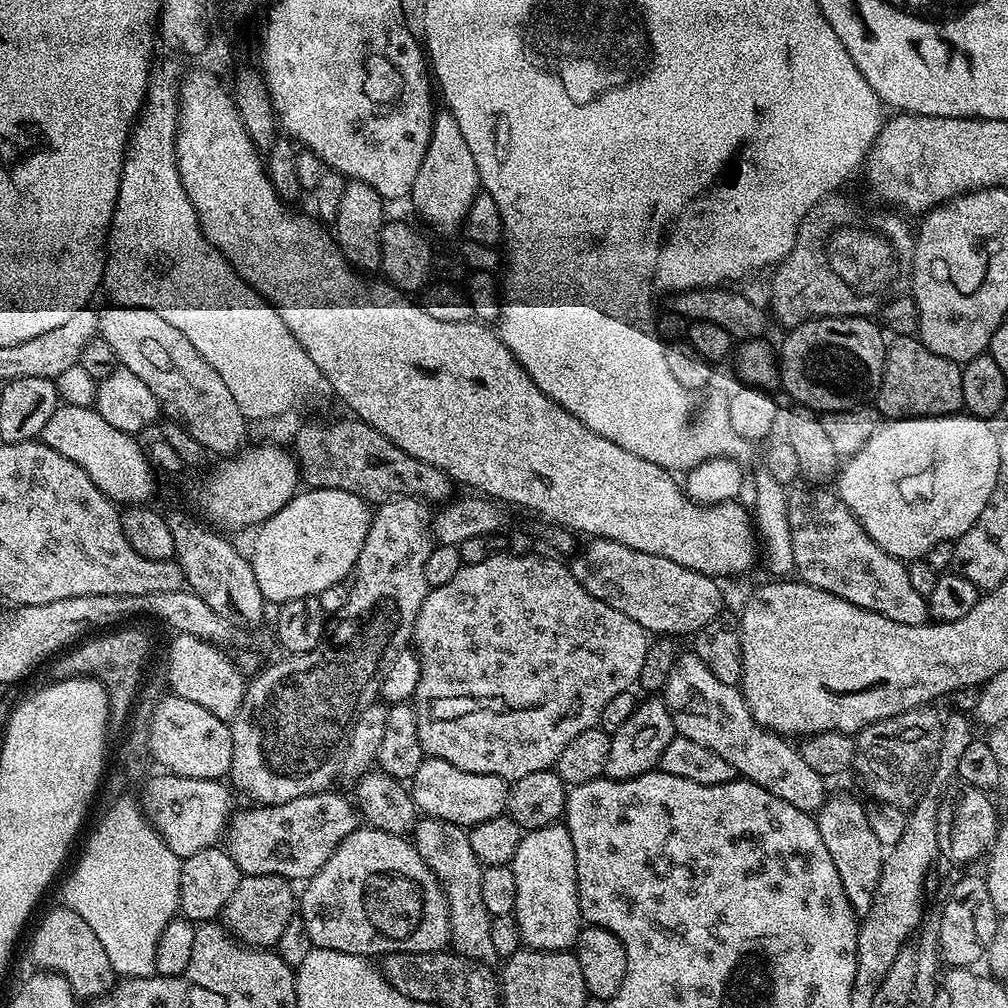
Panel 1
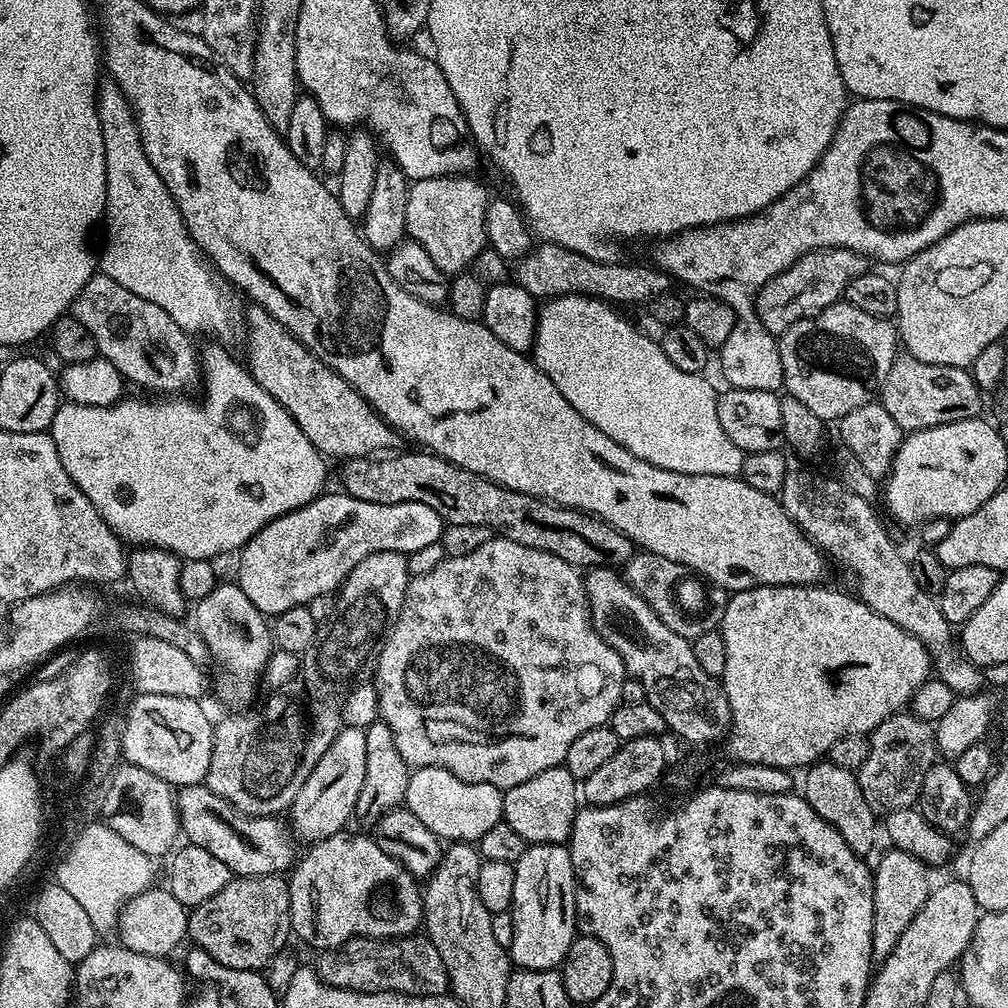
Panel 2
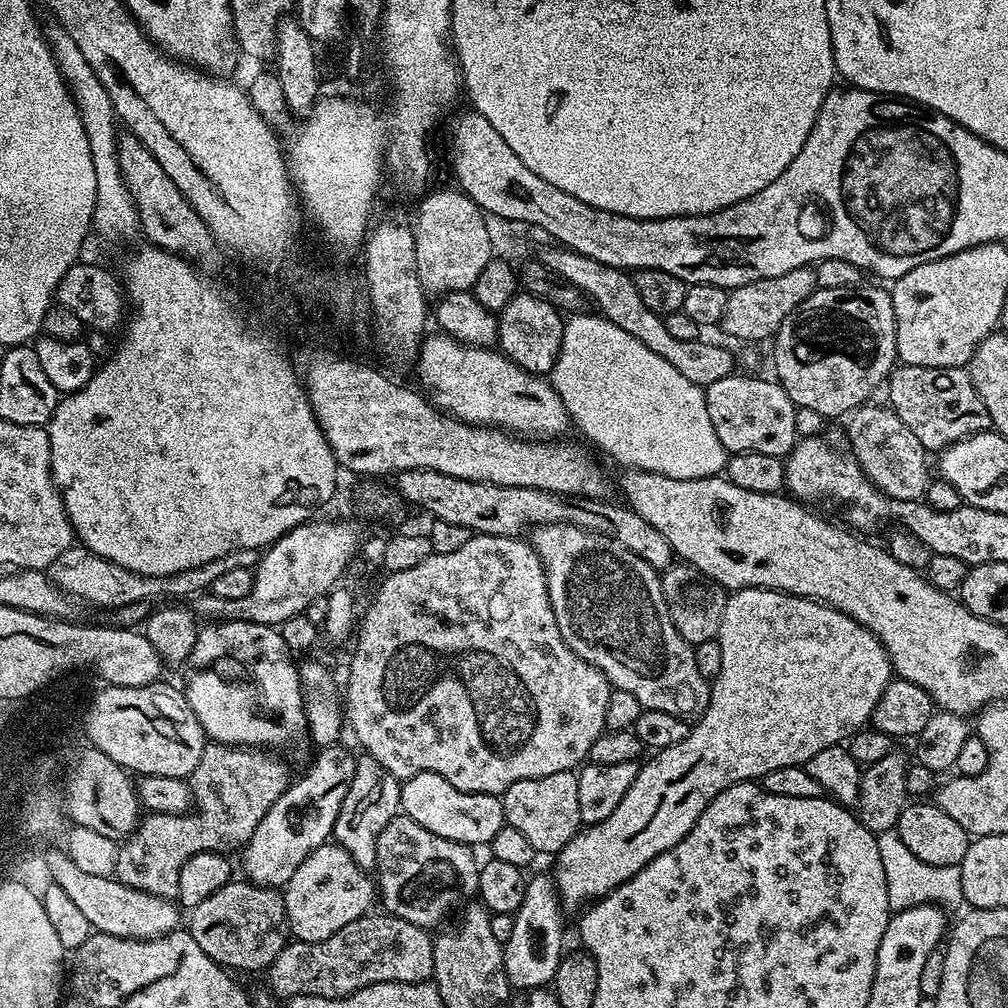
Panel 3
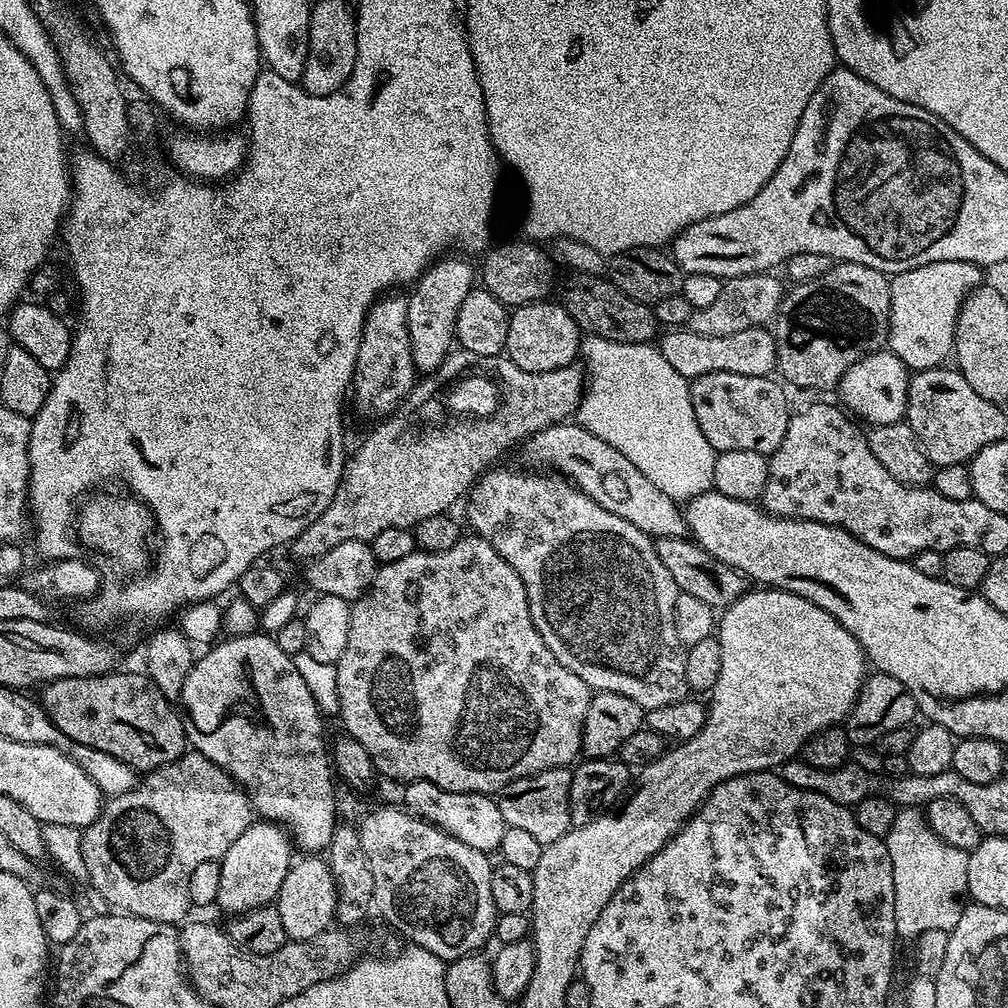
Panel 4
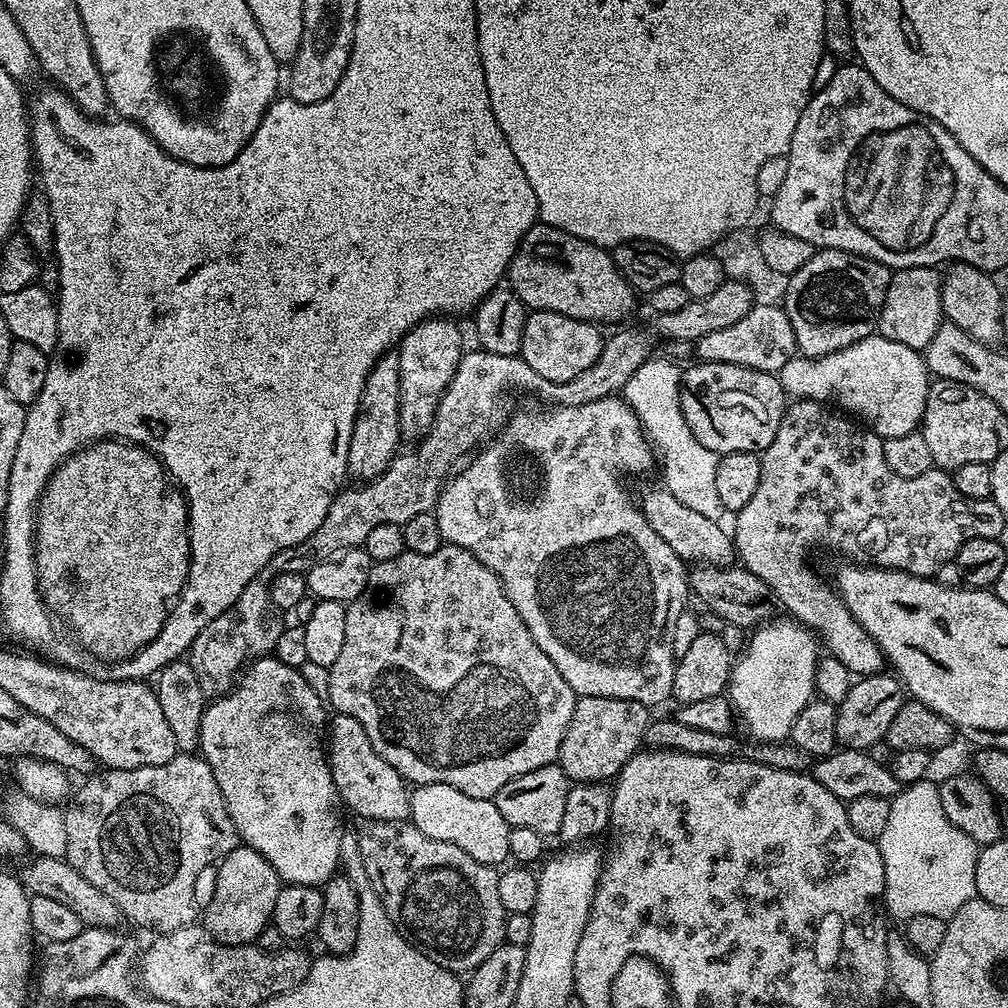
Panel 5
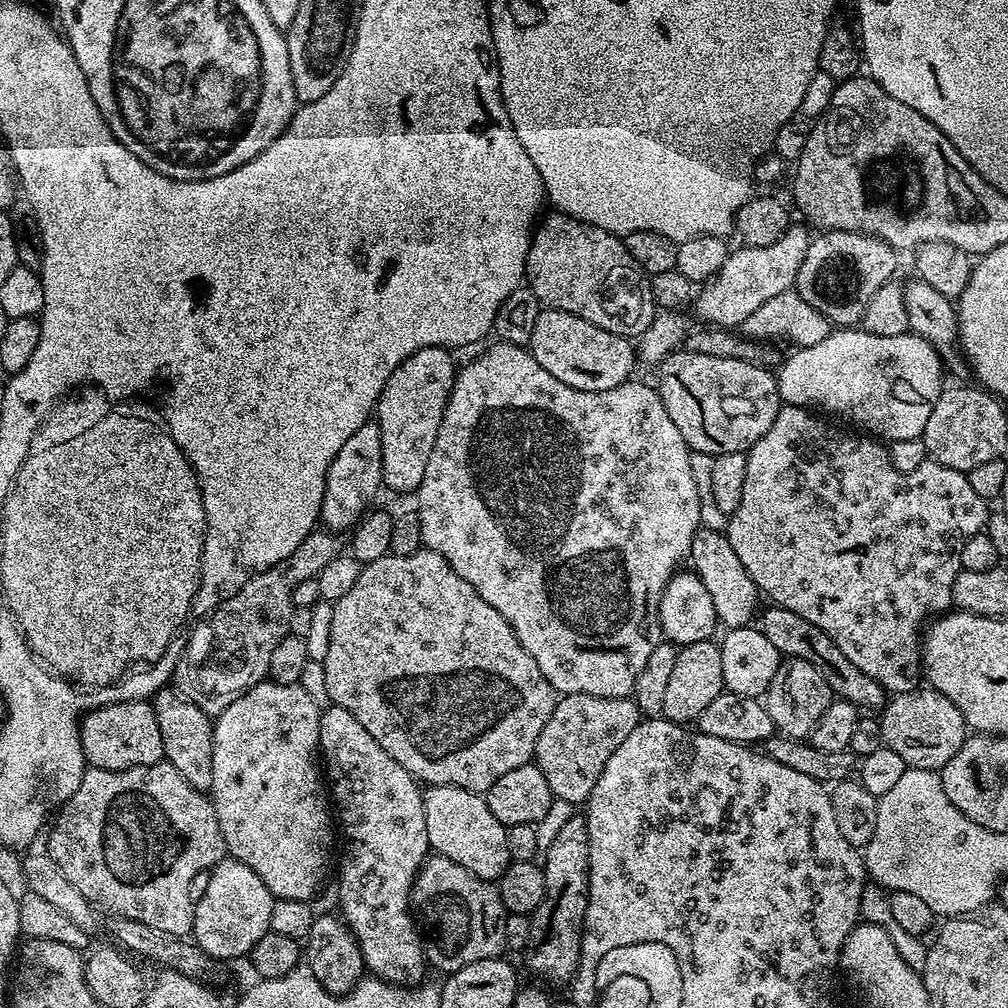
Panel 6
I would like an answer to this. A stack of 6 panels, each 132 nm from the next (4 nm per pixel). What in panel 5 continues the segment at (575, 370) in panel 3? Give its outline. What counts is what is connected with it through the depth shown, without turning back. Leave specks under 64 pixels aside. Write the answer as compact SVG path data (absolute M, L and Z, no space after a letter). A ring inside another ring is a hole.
M649 358L644 365L626 382L622 390L622 399L634 410L652 451L658 457L658 464L664 467L663 487L667 488L678 502L690 506L697 514L705 518L720 520L725 515L724 507L718 498L716 481L718 475L717 453L706 450L694 434L690 434L690 426L686 426L686 418L680 405L681 369L667 358Z

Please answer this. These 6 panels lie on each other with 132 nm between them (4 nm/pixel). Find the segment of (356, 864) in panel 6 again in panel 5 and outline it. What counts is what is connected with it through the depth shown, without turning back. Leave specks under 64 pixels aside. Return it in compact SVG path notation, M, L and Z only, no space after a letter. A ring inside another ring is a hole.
M339 714L333 715L333 717L333 720L331 717L326 728L326 751L328 753L328 765L332 768L336 795L342 801L343 807L345 804L350 811L364 816L360 818L365 821L407 821L412 811L409 785L398 774L398 770L394 770L394 766L390 766L390 762L386 762L386 758L382 758L382 754L378 754L378 750L374 750L370 738L366 738L366 730L362 730L362 722L358 722L358 718L350 718Z

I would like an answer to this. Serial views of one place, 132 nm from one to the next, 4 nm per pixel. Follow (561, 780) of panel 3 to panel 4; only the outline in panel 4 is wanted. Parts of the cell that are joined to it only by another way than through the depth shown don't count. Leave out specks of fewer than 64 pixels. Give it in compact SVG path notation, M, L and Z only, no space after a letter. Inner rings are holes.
M567 767L542 770L533 776L523 776L512 780L500 789L498 803L505 825L518 830L527 830L540 844L549 844L572 827L570 822L570 782L571 771Z

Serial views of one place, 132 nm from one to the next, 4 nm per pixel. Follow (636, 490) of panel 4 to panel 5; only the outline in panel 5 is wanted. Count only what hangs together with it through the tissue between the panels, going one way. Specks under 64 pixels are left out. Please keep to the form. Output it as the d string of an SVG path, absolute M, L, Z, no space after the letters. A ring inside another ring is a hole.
M657 486L650 489L644 496L642 511L646 522L654 526L654 534L658 534L658 538L662 538L662 542L666 542L666 546L670 546L670 550L674 550L674 554L678 554L681 560L693 560L691 563L696 566L712 564L716 568L727 568L733 563L734 540L729 529L727 532L720 520L711 520L690 510L690 506L678 502L678 498L674 498L674 494L670 494L667 488Z

